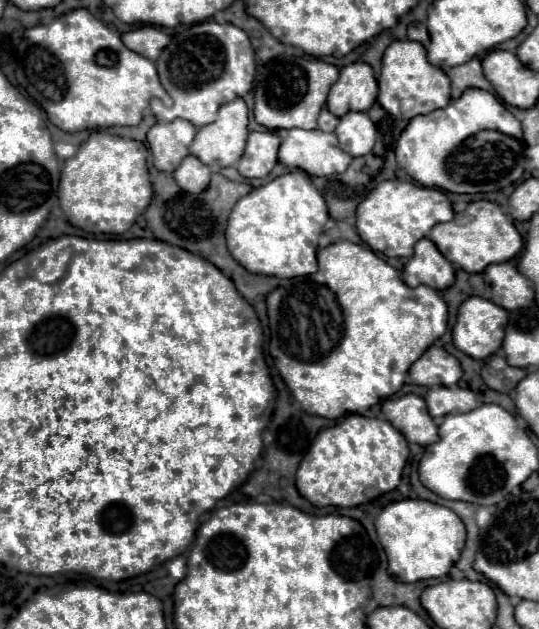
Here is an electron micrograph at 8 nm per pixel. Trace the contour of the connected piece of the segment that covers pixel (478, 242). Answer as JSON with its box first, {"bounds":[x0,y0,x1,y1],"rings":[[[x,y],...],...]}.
{"bounds":[429,200,523,272],"rings":[[[477,200],[469,204],[469,212],[461,212],[455,220],[437,224],[429,232],[429,240],[433,240],[439,252],[451,262],[463,268],[465,272],[483,272],[489,264],[507,262],[517,256],[523,248],[521,234],[515,230],[513,220],[507,218],[495,202]]]}

